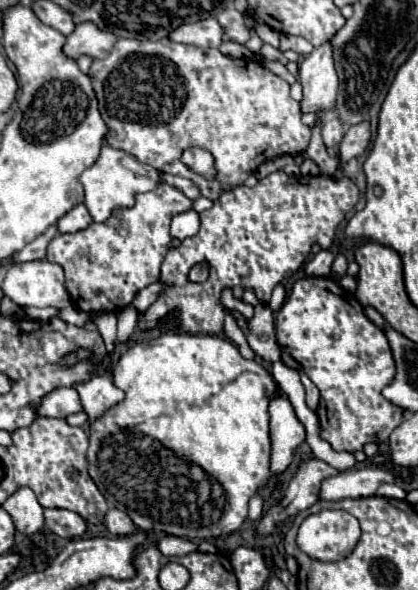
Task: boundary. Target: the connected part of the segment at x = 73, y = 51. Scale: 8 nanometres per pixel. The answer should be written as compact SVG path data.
M79 23L75 31L67 37L63 47L65 55L71 59L79 59L81 55L91 55L93 59L103 59L111 53L115 45L115 35L111 31L99 31L95 23Z

